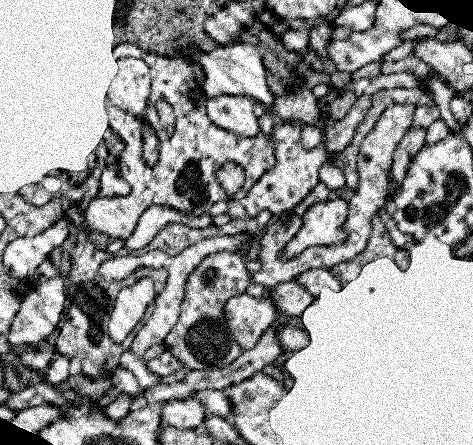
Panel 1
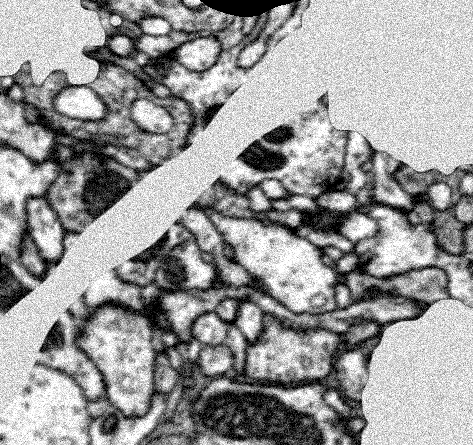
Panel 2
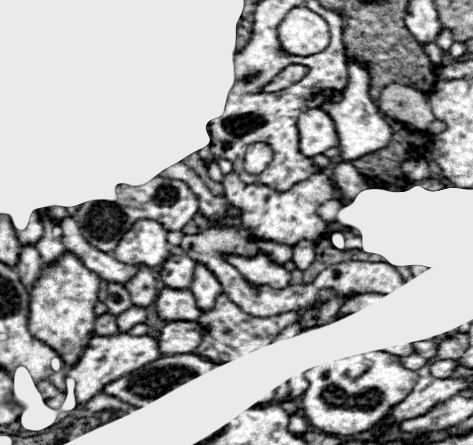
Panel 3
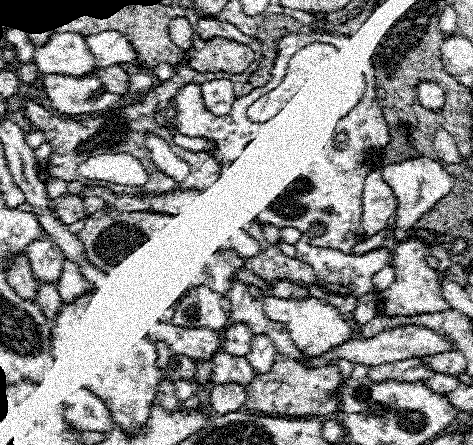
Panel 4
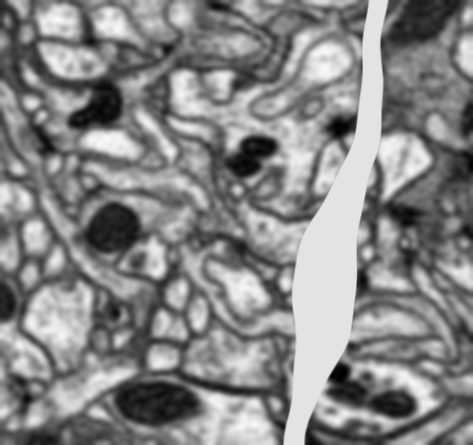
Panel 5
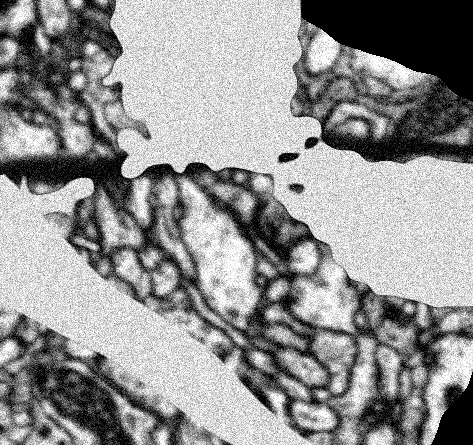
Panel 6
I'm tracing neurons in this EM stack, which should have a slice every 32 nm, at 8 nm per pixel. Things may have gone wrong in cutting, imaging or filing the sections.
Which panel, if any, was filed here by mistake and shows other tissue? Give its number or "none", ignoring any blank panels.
none

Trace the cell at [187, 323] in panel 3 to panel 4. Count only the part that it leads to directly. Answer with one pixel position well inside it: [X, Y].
[225, 399]

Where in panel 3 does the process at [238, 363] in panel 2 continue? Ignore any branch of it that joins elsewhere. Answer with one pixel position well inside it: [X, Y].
[172, 304]

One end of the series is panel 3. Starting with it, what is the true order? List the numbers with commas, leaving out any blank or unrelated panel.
3, 1, 5, 4, 6, 2

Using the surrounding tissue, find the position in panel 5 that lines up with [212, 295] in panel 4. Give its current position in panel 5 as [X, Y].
[160, 246]

